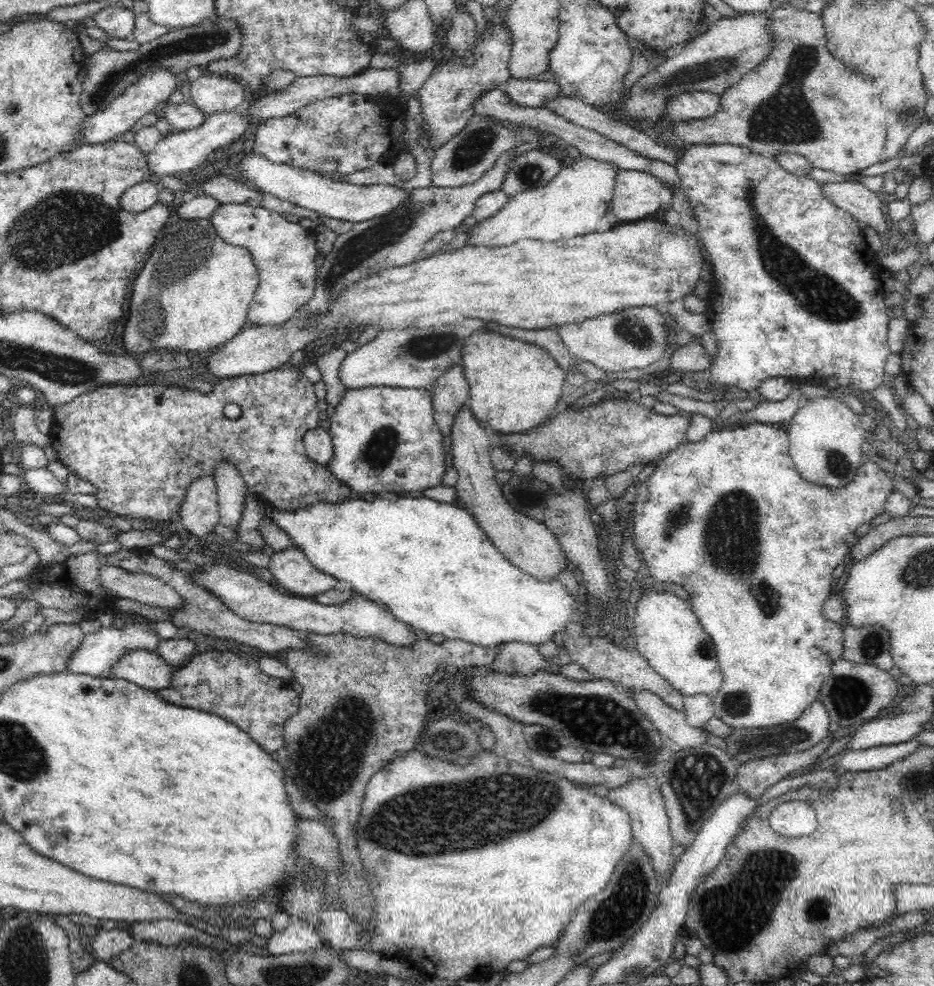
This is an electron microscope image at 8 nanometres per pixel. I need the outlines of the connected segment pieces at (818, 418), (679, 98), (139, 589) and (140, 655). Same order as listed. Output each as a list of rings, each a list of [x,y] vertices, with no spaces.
[[[834,397],[803,400],[790,421],[787,433],[789,455],[798,475],[829,492],[845,489],[855,479],[866,459],[866,453],[862,452],[862,444],[868,439],[865,429],[856,413]]]
[[[685,91],[666,98],[666,116],[670,122],[688,122],[708,118],[720,108],[720,97],[708,91]]]
[[[102,568],[101,585],[121,598],[130,598],[148,606],[180,608],[182,599],[164,581],[148,574],[129,574],[118,568]]]
[[[128,650],[116,660],[110,677],[129,680],[142,688],[159,692],[171,683],[173,666],[156,652]]]

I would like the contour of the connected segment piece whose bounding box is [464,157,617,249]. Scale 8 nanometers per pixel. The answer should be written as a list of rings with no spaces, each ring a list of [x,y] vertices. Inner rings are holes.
[[[578,158],[572,166],[562,167],[546,186],[515,194],[494,216],[470,227],[464,246],[489,249],[508,246],[520,239],[554,242],[594,232],[611,204],[616,170],[614,163]]]

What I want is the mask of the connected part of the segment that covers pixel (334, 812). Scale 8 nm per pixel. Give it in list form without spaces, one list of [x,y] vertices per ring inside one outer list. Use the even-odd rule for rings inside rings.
[[[310,632],[301,633],[301,636],[305,648],[286,649],[285,663],[292,670],[294,680],[303,688],[299,694],[300,708],[285,722],[284,748],[276,751],[274,758],[279,761],[289,781],[304,792],[316,808],[329,816],[327,827],[335,834],[344,864],[348,864],[343,870],[345,875],[338,877],[341,908],[352,921],[356,921],[360,930],[363,930],[363,933],[359,934],[360,939],[371,941],[375,933],[375,911],[372,911],[368,888],[364,888],[364,879],[358,876],[362,860],[356,850],[354,832],[368,781],[398,755],[405,755],[416,748],[416,738],[421,737],[426,728],[427,710],[424,698],[430,686],[434,684],[432,676],[438,670],[442,674],[446,666],[447,672],[456,672],[456,668],[464,670],[467,666],[490,665],[494,662],[494,656],[498,654],[500,646],[483,647],[460,639],[445,639],[442,644],[434,644],[430,640],[417,638],[415,645],[411,647],[398,647],[380,639],[355,638],[348,634],[324,636]]]

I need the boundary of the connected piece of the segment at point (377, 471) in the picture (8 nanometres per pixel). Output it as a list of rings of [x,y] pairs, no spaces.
[[[364,387],[348,389],[325,427],[332,439],[332,460],[326,469],[338,481],[348,486],[353,497],[381,493],[426,492],[441,484],[445,470],[443,434],[436,424],[433,409],[433,391],[394,387]]]

